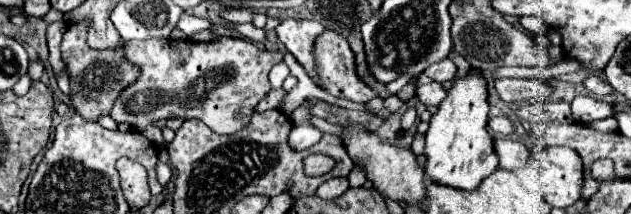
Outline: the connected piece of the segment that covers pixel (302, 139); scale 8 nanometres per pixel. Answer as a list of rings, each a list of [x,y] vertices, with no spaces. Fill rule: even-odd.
[[[294,126],[290,136],[288,136],[288,144],[294,150],[308,150],[320,138],[322,138],[322,132],[318,128],[314,128],[314,126]]]

